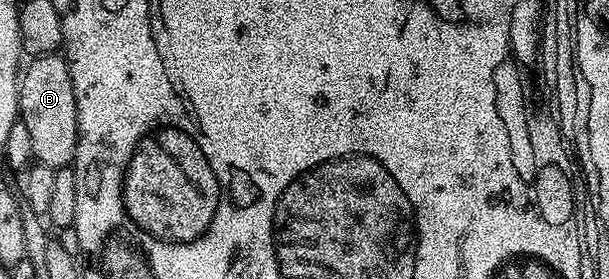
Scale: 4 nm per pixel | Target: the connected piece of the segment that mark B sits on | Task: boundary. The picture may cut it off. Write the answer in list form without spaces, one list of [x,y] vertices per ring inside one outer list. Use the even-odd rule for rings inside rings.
[[[59,53],[41,54],[25,65],[20,78],[20,117],[19,121],[26,124],[30,132],[30,148],[33,159],[42,165],[53,168],[68,168],[73,165],[78,144],[78,108],[74,96],[74,84],[70,76],[67,57]]]

